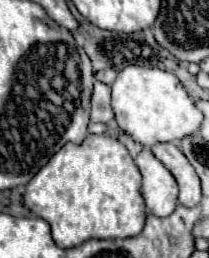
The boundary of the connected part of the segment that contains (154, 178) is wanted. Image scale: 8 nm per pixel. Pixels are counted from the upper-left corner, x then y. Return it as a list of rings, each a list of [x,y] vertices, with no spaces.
[[[143,148],[135,164],[143,176],[143,198],[155,216],[169,216],[177,206],[177,182],[173,174],[155,158],[151,148]]]

